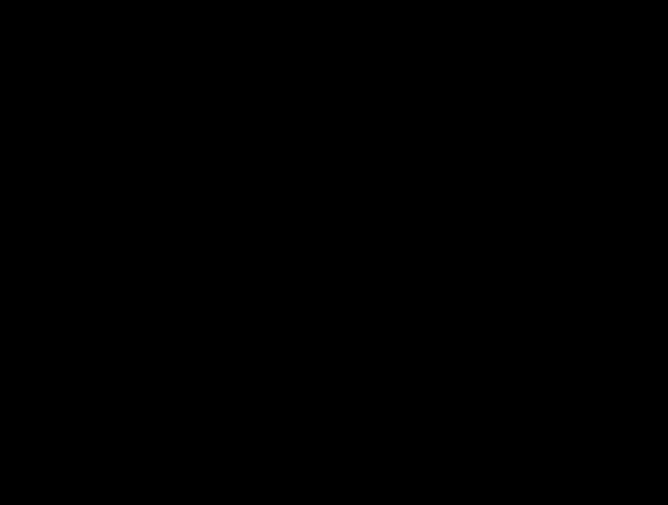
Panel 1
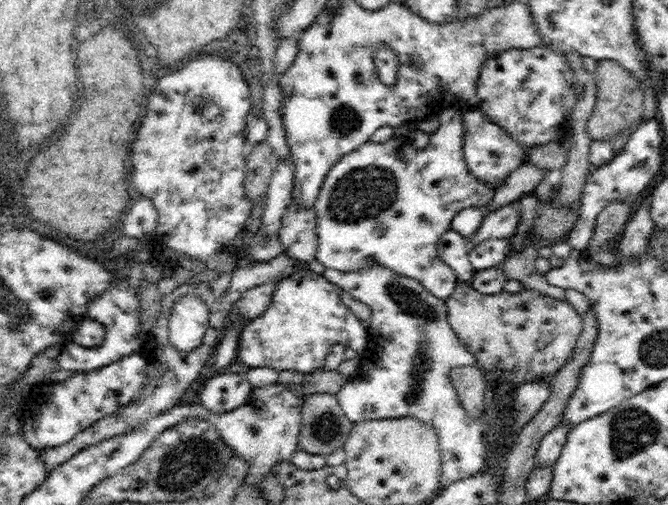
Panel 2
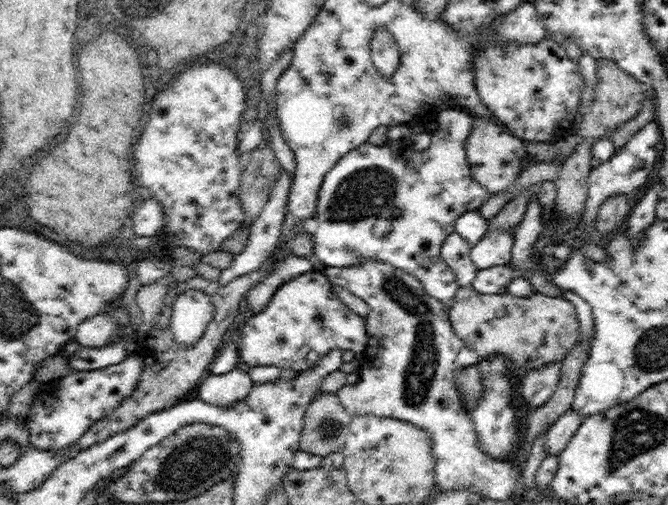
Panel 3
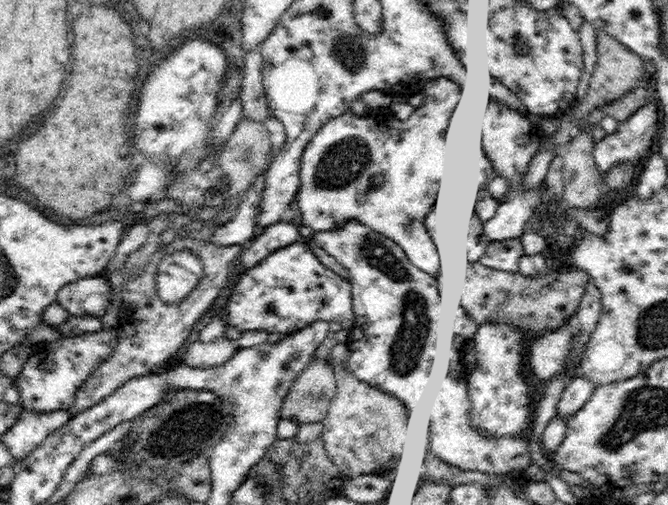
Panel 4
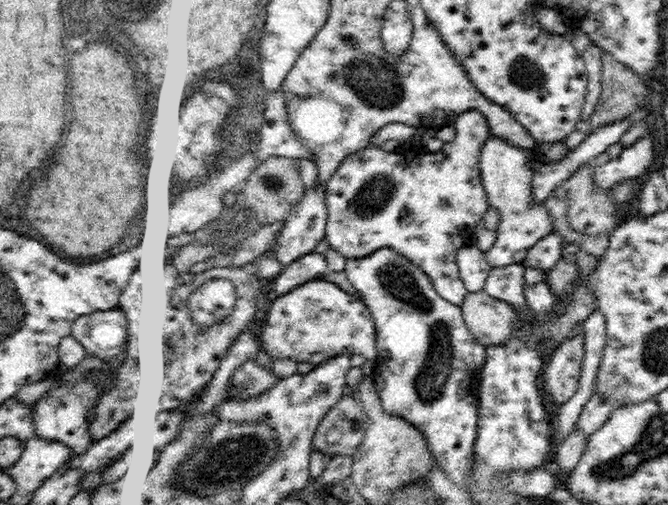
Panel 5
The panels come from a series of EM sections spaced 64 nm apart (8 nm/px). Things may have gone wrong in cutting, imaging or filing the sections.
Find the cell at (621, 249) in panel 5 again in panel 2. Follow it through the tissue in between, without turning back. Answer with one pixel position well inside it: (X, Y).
(653, 325)

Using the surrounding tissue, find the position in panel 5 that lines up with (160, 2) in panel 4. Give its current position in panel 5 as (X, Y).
(160, 34)

